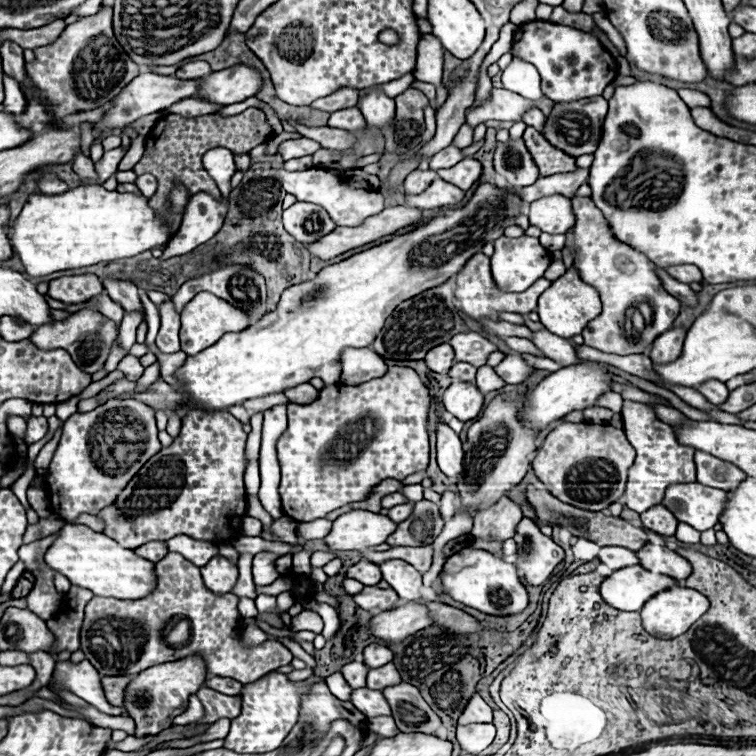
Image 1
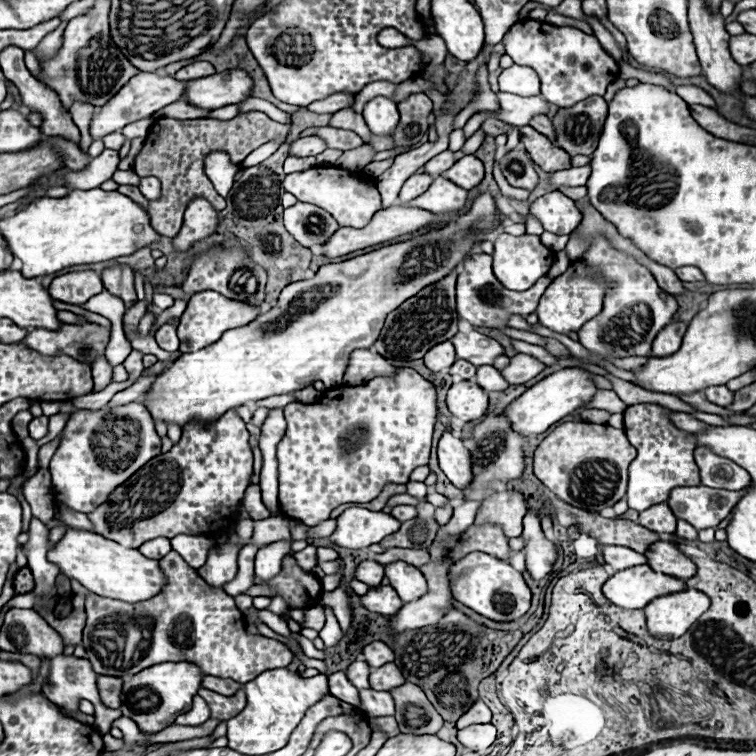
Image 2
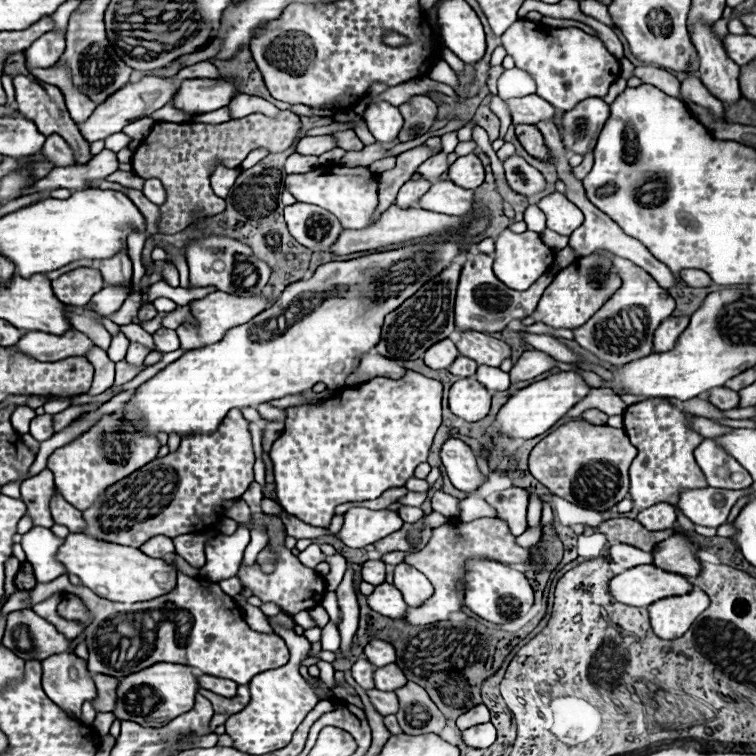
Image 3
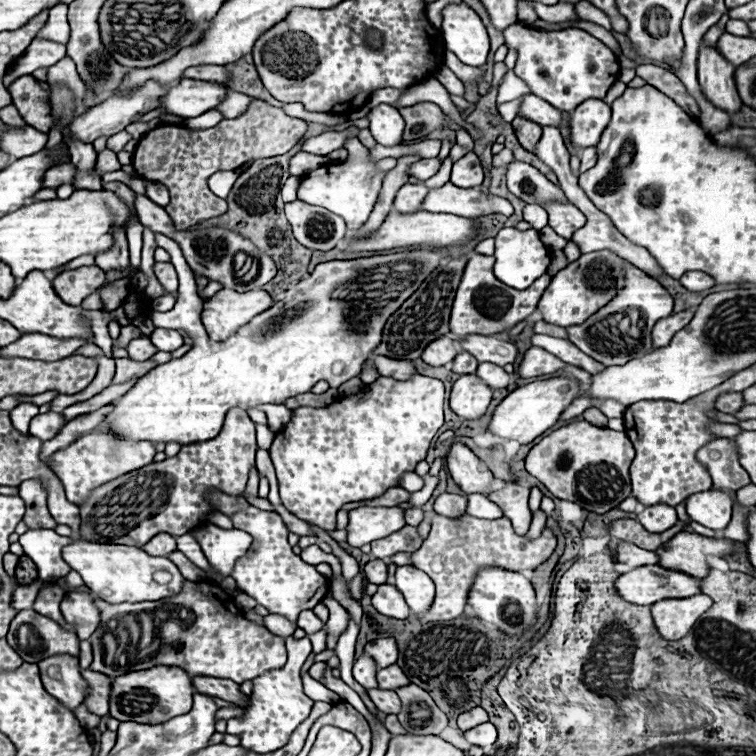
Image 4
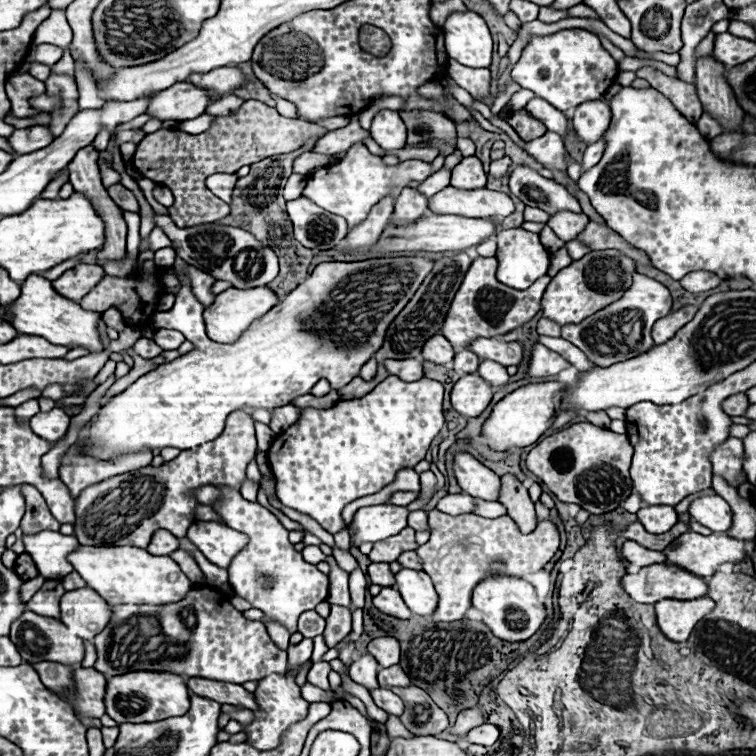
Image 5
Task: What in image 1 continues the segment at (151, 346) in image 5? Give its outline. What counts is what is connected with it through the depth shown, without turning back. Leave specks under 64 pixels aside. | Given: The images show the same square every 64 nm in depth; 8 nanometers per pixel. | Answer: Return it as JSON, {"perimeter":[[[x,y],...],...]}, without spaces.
{"perimeter":[[[128,354],[128,356],[124,356],[124,358],[120,360],[118,370],[124,374],[124,378],[128,378],[128,380],[136,382],[136,380],[142,376],[144,366],[138,362],[138,358],[134,358],[134,356],[130,356],[130,354]]]}

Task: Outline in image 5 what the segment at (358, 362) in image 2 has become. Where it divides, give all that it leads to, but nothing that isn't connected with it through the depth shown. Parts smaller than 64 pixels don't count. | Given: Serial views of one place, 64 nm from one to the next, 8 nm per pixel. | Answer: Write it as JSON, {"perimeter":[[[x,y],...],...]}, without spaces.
{"perimeter":[[[408,358],[402,362],[394,362],[394,360],[384,360],[384,368],[388,370],[390,376],[398,376],[400,380],[416,380],[422,378],[422,362]]]}

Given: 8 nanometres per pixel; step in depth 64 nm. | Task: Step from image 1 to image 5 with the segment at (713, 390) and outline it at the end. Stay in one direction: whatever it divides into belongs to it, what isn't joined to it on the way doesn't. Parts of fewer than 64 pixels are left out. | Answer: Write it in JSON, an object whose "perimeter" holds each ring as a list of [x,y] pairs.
{"perimeter":[[[734,394],[730,398],[726,398],[722,402],[722,410],[728,414],[728,416],[744,416],[748,408],[748,398],[746,394]]]}

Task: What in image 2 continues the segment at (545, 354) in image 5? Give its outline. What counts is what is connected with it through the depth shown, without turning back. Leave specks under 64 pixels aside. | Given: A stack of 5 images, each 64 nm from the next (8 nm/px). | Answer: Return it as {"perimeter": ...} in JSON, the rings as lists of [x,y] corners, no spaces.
{"perimeter":[[[516,354],[516,356],[510,358],[508,366],[502,368],[500,372],[510,384],[524,384],[530,378],[534,378],[536,374],[540,374],[544,368],[546,366],[540,360],[536,360],[528,354]]]}

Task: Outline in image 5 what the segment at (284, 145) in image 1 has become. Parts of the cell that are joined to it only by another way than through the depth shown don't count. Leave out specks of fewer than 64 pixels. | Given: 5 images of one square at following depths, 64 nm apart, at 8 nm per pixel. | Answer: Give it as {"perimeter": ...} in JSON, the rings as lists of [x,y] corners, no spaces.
{"perimeter":[[[354,114],[350,118],[348,126],[326,132],[322,138],[318,138],[318,142],[314,142],[314,146],[310,150],[318,152],[318,154],[340,154],[340,152],[346,152],[352,144],[364,142],[366,136],[368,136],[368,130],[360,128],[358,114]]]}

